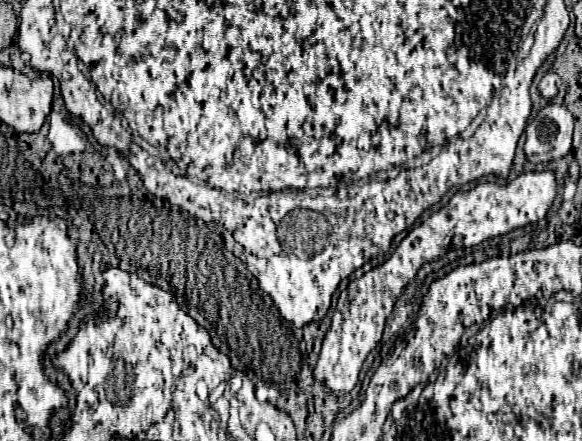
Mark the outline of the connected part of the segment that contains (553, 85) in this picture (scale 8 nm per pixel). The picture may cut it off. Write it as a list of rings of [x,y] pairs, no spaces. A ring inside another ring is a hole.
[[[548,72],[542,80],[540,80],[540,86],[538,86],[538,90],[540,90],[540,94],[542,94],[542,98],[546,98],[546,100],[552,100],[556,94],[558,94],[558,86],[562,84],[562,80],[560,80],[560,76],[556,74],[556,72]]]

